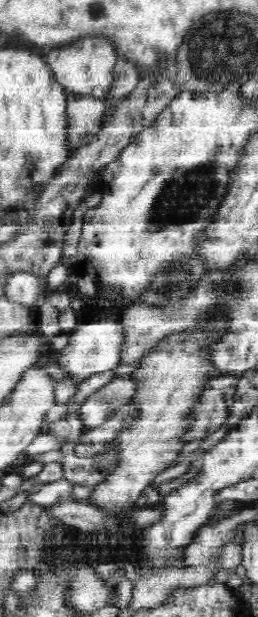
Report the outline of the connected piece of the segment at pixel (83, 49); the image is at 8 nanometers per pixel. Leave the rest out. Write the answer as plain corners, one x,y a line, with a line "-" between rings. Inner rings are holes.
84,39
72,46
50,51
44,55
43,60
52,72
53,78
67,93
94,96
101,100
108,91
109,83
112,81
113,67
117,62
110,43
104,43
102,39
90,39
90,41

